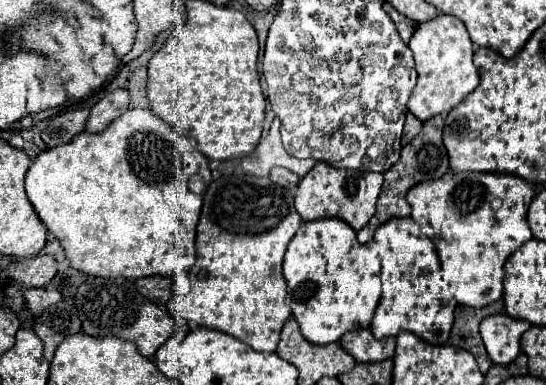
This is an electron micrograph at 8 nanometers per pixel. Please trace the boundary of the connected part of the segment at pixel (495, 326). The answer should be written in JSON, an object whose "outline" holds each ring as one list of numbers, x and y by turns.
{"outline":[[490,315,480,323,480,335,484,347,496,365,512,363,520,353,520,337,530,327,522,319,508,315]]}

